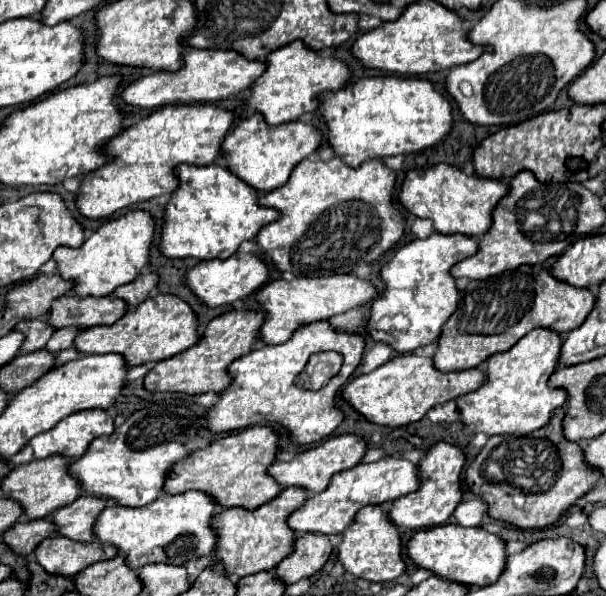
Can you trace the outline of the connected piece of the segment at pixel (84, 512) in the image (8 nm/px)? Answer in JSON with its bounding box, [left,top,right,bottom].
[50,494,108,542]

